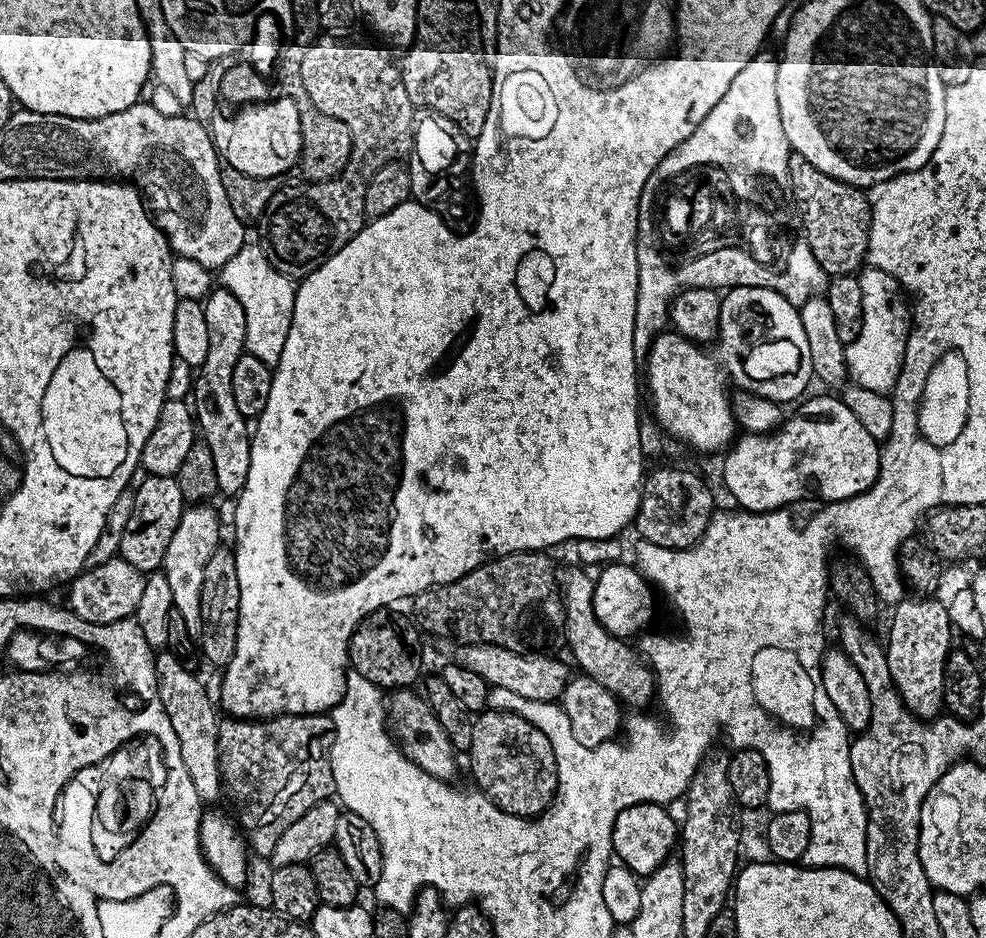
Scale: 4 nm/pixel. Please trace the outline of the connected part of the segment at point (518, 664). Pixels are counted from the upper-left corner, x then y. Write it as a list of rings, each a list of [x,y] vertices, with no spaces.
[[[470,644],[459,649],[461,652],[454,656],[455,663],[466,666],[466,670],[474,670],[474,674],[482,674],[482,678],[493,688],[511,690],[513,694],[518,694],[527,700],[550,700],[555,701],[563,697],[564,685],[570,679],[570,671],[560,660],[555,660],[555,655],[541,654],[539,652],[515,652],[506,650],[493,644]]]

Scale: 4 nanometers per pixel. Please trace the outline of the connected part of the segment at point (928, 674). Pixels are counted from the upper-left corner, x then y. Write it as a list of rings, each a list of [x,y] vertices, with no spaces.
[[[905,598],[891,609],[892,621],[888,624],[886,639],[886,662],[890,666],[890,678],[895,682],[904,705],[921,720],[927,722],[941,715],[944,708],[944,671],[946,658],[953,651],[954,627],[948,613],[948,605],[939,598]]]

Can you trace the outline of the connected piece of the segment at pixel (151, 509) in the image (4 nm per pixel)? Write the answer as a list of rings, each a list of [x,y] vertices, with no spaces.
[[[145,475],[143,479],[144,481],[140,485],[137,483],[134,488],[134,510],[122,534],[118,555],[130,562],[134,570],[147,574],[157,571],[163,565],[166,546],[170,546],[170,538],[174,538],[174,530],[182,518],[186,501],[182,490],[178,490],[175,476]]]

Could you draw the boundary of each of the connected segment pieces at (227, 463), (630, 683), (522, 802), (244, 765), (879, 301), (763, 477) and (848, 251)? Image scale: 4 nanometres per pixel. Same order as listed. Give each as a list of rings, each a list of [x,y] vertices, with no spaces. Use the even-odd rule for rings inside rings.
[[[213,287],[212,291],[202,301],[206,314],[206,330],[210,330],[210,350],[206,350],[206,362],[195,369],[194,383],[190,393],[194,403],[194,419],[198,425],[202,443],[210,450],[214,457],[214,475],[218,478],[218,493],[221,497],[235,498],[246,486],[246,478],[250,474],[250,450],[252,437],[246,434],[245,416],[238,414],[238,406],[234,403],[234,365],[238,358],[245,355],[248,339],[246,338],[246,310],[242,310],[242,302],[234,298],[229,288]]]
[[[561,567],[558,572],[558,583],[564,598],[564,635],[566,648],[572,651],[581,673],[594,682],[606,686],[606,690],[614,693],[617,700],[625,705],[633,704],[633,709],[640,710],[643,704],[653,703],[657,695],[655,675],[646,663],[643,655],[631,643],[621,637],[612,636],[596,620],[592,599],[594,598],[594,580],[587,576],[585,569]],[[628,703],[628,704],[627,704]]]
[[[485,710],[473,719],[472,725],[474,742],[467,755],[472,756],[475,787],[506,814],[540,817],[552,805],[558,786],[558,766],[550,738],[513,712]]]
[[[305,714],[303,716],[273,716],[238,720],[220,720],[218,730],[218,758],[220,759],[220,783],[223,795],[232,803],[231,811],[239,827],[246,833],[246,843],[253,853],[264,858],[271,857],[275,843],[286,826],[298,822],[310,806],[329,799],[332,787],[332,743],[334,730],[328,714]]]
[[[868,266],[859,273],[859,278],[864,295],[862,298],[862,334],[858,334],[858,338],[854,338],[854,342],[850,342],[845,347],[848,375],[851,383],[862,386],[866,390],[888,394],[896,386],[896,379],[902,370],[902,362],[906,354],[906,342],[910,331],[910,304],[904,301],[905,293],[898,281],[890,274],[886,274],[886,270]]]
[[[839,395],[811,396],[776,431],[741,435],[727,449],[724,484],[743,511],[774,512],[807,496],[817,496],[820,502],[854,498],[867,492],[876,480],[880,469],[878,441],[870,438]]]
[[[795,154],[789,157],[790,196],[800,208],[802,236],[810,242],[810,250],[818,266],[828,278],[859,273],[868,255],[868,235],[872,221],[872,207],[865,189],[843,184],[838,178],[822,174],[822,170],[806,162],[806,158]]]

